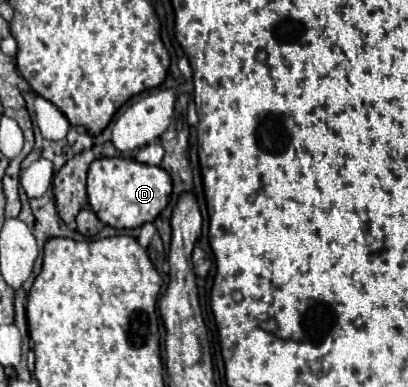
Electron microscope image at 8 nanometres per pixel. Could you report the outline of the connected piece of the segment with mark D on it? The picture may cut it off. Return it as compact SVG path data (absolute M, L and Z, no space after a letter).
M104 157L90 165L86 191L92 211L104 225L114 229L136 229L144 223L152 223L166 209L172 193L172 179L162 167L144 165L124 157Z

